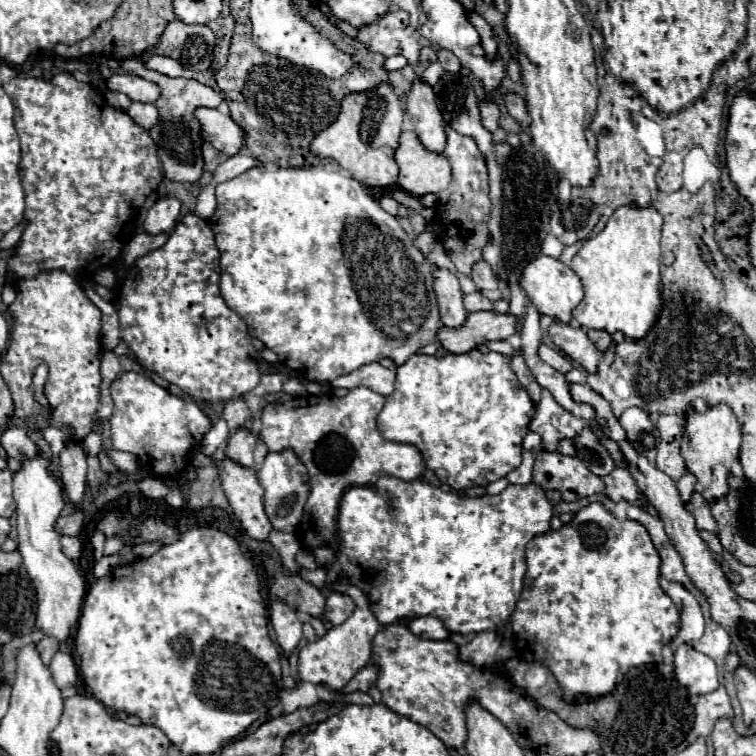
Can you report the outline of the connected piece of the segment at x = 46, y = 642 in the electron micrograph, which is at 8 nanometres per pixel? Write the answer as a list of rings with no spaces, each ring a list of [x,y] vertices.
[[[44,637],[38,645],[36,645],[38,653],[40,653],[40,659],[44,665],[50,665],[50,659],[54,657],[54,653],[58,651],[58,645],[56,641],[52,641],[52,637]]]

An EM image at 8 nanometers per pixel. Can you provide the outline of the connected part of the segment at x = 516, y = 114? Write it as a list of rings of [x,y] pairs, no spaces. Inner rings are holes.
[[[514,93],[506,95],[506,109],[508,113],[520,123],[522,129],[526,129],[530,125],[530,115],[528,115],[528,109],[526,109],[526,101]]]

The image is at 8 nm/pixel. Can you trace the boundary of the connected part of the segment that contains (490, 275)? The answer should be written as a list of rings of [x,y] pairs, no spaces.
[[[484,259],[478,261],[478,263],[474,263],[472,273],[470,273],[470,279],[474,281],[476,289],[478,289],[484,297],[488,297],[490,301],[496,301],[496,299],[502,297],[502,295],[500,295],[500,289],[498,289],[496,275],[494,275],[492,267],[490,267]]]

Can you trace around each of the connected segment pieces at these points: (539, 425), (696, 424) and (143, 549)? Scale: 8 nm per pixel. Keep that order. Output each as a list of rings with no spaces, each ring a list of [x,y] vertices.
[[[542,389],[542,399],[536,405],[536,415],[530,421],[530,431],[542,437],[544,449],[556,451],[560,439],[574,439],[586,425],[588,423],[584,419],[574,417],[570,411],[560,407],[550,391]]]
[[[728,405],[712,407],[704,415],[700,415],[694,409],[688,411],[686,429],[684,429],[684,437],[682,437],[682,457],[686,461],[688,471],[698,479],[694,489],[708,503],[714,503],[728,495],[728,491],[730,491],[728,477],[732,471],[732,463],[738,461],[738,457],[740,457],[740,445],[742,445],[740,423]]]
[[[140,543],[140,545],[134,545],[134,555],[138,559],[144,559],[144,557],[150,557],[152,553],[156,553],[156,549],[160,549],[162,545],[160,543]]]

